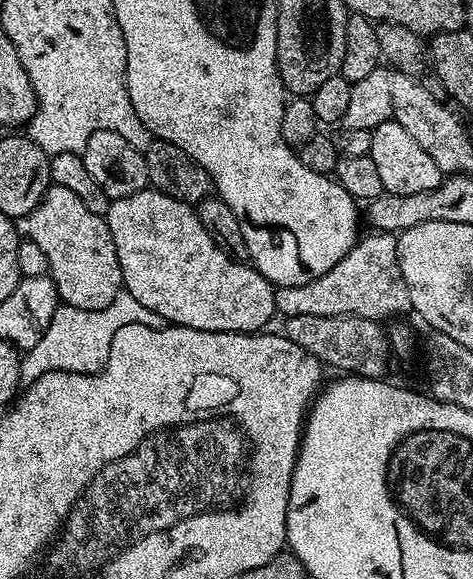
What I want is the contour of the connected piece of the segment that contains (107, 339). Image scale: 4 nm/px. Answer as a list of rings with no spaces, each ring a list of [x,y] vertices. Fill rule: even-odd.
[[[121,293],[106,305],[106,309],[87,311],[73,307],[57,306],[54,317],[50,317],[50,325],[46,333],[42,333],[42,341],[34,345],[20,360],[20,377],[25,384],[33,383],[51,371],[69,371],[79,375],[96,375],[106,365],[110,357],[110,345],[122,329],[122,325],[161,326],[158,313],[146,309],[139,301],[127,293]]]

